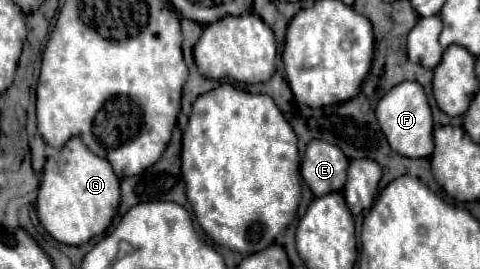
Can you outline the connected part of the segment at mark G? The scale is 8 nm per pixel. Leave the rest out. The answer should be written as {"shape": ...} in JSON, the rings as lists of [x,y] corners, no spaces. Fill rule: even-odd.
{"shape":[[[72,138],[64,148],[48,148],[48,160],[36,200],[36,210],[44,230],[62,244],[80,246],[90,238],[104,234],[120,202],[120,180],[110,162],[92,154],[80,138]]]}

